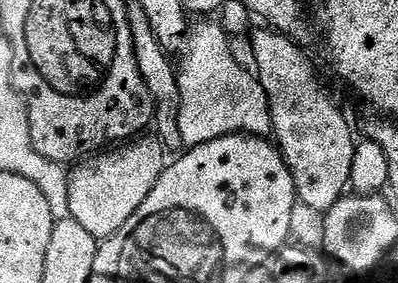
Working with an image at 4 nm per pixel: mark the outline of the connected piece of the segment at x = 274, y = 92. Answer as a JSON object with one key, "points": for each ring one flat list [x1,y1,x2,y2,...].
{"points":[[269,27,261,28,255,31,250,41,250,53,254,56,253,68,260,87,264,87,264,95,268,95,274,124,273,140,292,171,298,201,317,215,325,215,347,192,356,133,354,137,341,107,322,86,313,63,302,50,305,48,299,42,291,41,284,33]]}

